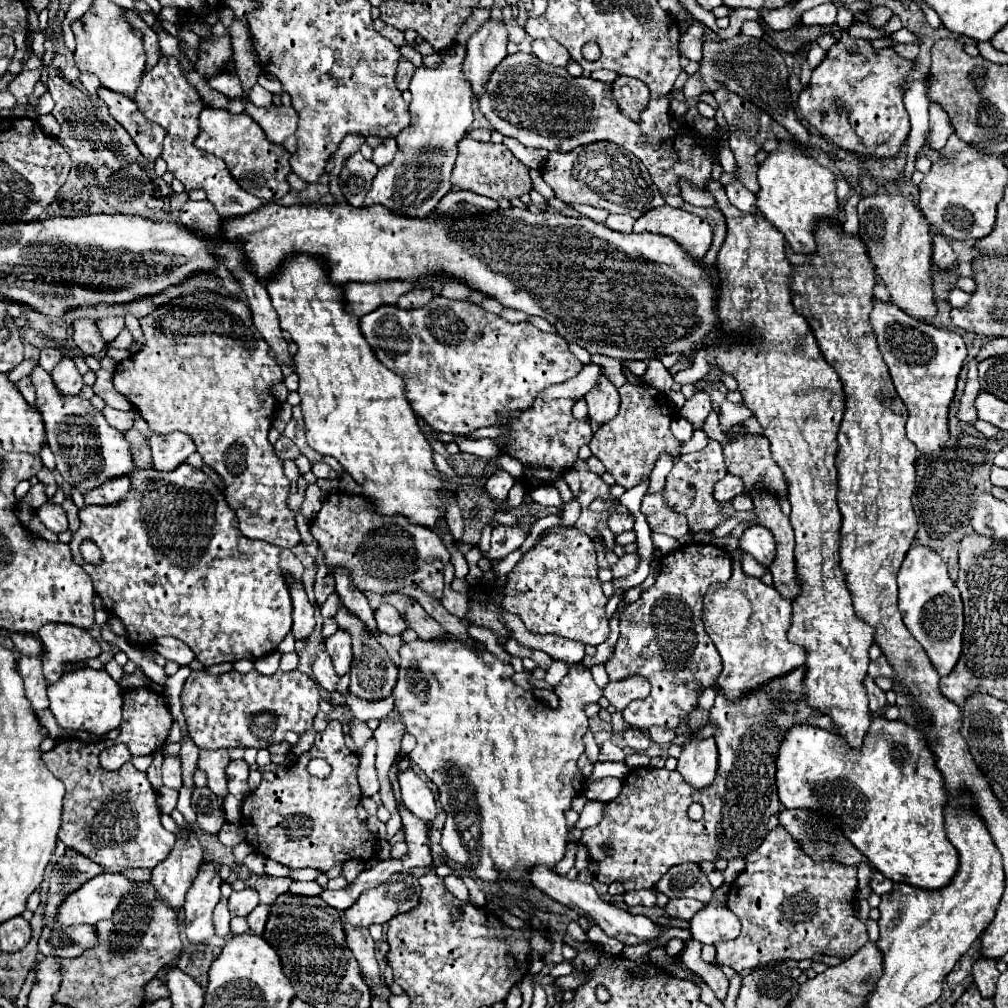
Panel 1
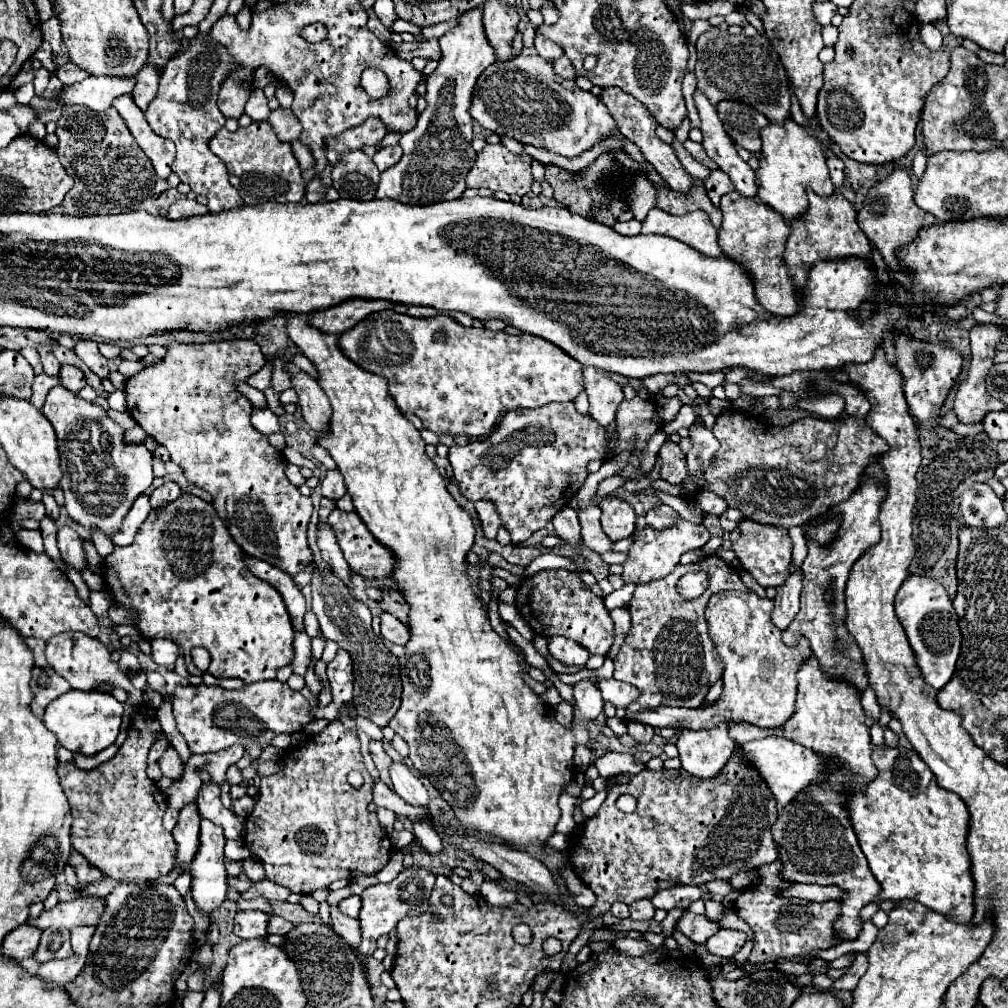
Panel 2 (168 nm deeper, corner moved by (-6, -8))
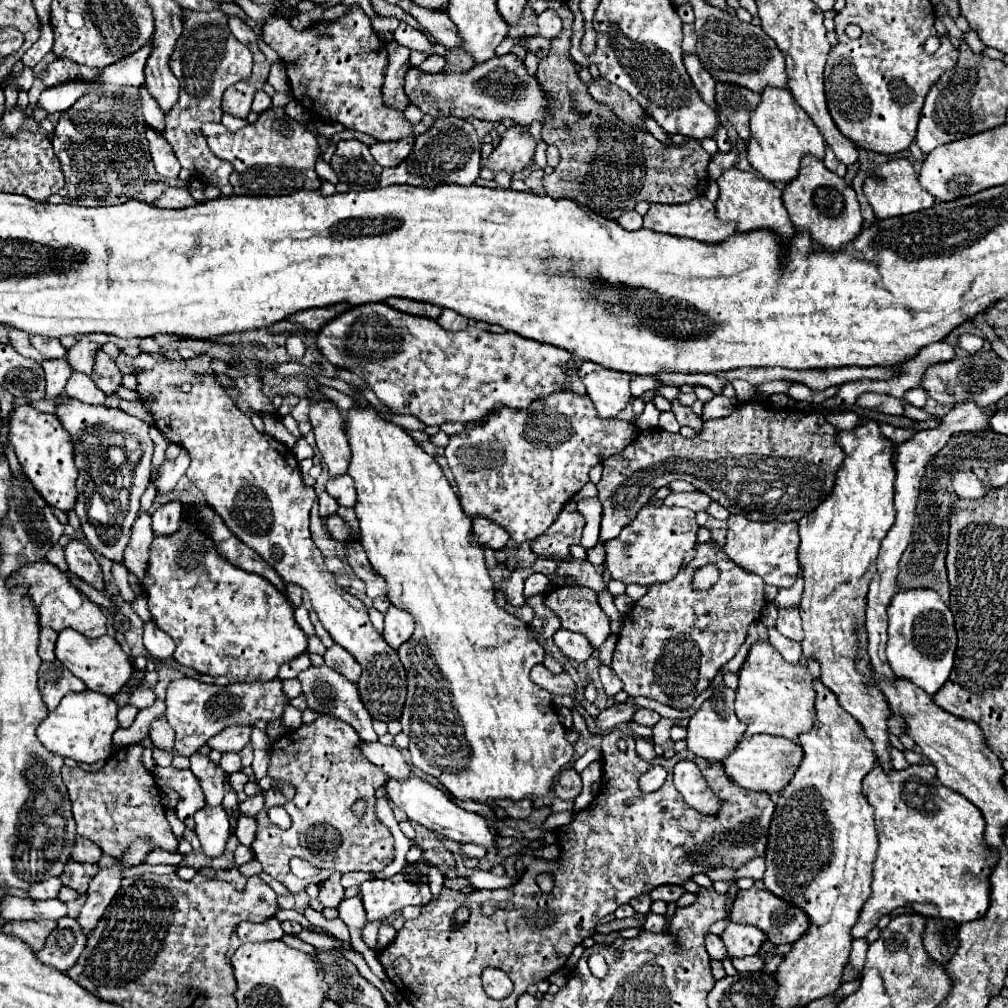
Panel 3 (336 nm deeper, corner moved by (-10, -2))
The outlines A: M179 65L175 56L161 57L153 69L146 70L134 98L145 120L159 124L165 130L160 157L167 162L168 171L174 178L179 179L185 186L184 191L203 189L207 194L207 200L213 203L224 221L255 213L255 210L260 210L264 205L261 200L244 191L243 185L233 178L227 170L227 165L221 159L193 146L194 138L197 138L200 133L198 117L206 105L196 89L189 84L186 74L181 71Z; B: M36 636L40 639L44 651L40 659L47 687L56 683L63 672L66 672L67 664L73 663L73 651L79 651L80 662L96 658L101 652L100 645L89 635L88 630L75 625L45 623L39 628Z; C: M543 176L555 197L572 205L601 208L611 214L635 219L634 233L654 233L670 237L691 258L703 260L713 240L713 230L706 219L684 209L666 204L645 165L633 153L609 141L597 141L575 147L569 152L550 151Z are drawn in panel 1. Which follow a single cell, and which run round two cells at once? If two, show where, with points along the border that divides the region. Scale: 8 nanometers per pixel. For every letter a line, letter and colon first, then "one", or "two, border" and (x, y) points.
A: one
B: one
C: two, border (665, 204), (647, 210), (636, 220)

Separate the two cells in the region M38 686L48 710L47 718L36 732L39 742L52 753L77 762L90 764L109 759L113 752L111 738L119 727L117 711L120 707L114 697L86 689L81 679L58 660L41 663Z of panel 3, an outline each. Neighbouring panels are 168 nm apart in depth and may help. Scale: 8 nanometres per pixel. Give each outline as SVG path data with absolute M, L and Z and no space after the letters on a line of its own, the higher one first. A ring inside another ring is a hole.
M58 660L41 663L38 671L38 686L43 704L48 712L54 711L67 693L80 692L86 689L81 679L75 677Z
M89 689L80 692L69 692L59 702L59 706L54 711L48 712L47 718L39 724L36 732L39 742L43 743L43 746L47 747L47 750L52 751L52 753L60 755L60 757L70 757L77 762L90 764L109 759L113 752L111 738L119 727L117 711L120 707L117 705L114 697Z

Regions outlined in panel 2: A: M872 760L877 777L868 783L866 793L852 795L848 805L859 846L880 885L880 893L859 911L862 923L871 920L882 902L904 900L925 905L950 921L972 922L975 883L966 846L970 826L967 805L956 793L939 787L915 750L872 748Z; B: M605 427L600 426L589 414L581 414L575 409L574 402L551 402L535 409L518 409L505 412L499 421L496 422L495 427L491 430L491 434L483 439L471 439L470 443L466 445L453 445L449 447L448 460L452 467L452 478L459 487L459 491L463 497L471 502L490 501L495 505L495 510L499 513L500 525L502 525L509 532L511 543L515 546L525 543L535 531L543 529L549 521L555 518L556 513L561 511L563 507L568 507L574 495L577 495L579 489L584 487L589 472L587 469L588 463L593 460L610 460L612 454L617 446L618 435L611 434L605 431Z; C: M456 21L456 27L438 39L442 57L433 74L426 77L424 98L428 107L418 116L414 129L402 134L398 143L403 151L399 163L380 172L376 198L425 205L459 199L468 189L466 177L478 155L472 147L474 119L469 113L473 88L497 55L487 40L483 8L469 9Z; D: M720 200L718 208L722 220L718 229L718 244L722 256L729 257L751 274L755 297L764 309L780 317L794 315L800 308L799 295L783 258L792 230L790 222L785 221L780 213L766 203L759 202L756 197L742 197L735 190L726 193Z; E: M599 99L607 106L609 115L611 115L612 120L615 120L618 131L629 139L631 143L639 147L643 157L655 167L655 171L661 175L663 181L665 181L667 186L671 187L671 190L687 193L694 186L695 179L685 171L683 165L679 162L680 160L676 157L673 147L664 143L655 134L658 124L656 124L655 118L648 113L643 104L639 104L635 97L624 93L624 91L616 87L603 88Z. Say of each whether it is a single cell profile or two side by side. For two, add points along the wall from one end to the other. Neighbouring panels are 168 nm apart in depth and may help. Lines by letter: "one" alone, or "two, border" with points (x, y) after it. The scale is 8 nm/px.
A: one
B: one
C: one
D: one
E: one

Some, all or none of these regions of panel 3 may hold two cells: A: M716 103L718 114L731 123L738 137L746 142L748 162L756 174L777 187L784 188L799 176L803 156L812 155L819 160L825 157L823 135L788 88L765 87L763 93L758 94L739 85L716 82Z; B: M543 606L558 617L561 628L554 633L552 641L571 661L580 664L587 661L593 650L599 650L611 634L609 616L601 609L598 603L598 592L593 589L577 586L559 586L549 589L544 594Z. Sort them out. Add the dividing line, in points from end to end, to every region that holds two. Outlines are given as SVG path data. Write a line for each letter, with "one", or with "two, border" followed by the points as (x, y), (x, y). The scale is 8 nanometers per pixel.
A: two, border (760, 94), (759, 101), (749, 115), (750, 136), (747, 142)
B: two, border (561, 628), (579, 632), (594, 648)

